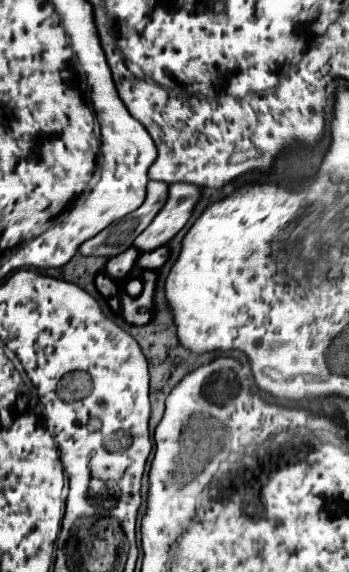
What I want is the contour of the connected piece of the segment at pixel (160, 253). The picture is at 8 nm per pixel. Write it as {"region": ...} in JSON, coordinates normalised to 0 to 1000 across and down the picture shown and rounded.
{"region":[[[464,428],[464,432],[441,435],[441,439],[407,442],[401,453],[395,453],[395,463],[407,470],[458,470],[481,456],[481,446],[487,446],[487,435],[476,428]]]}

